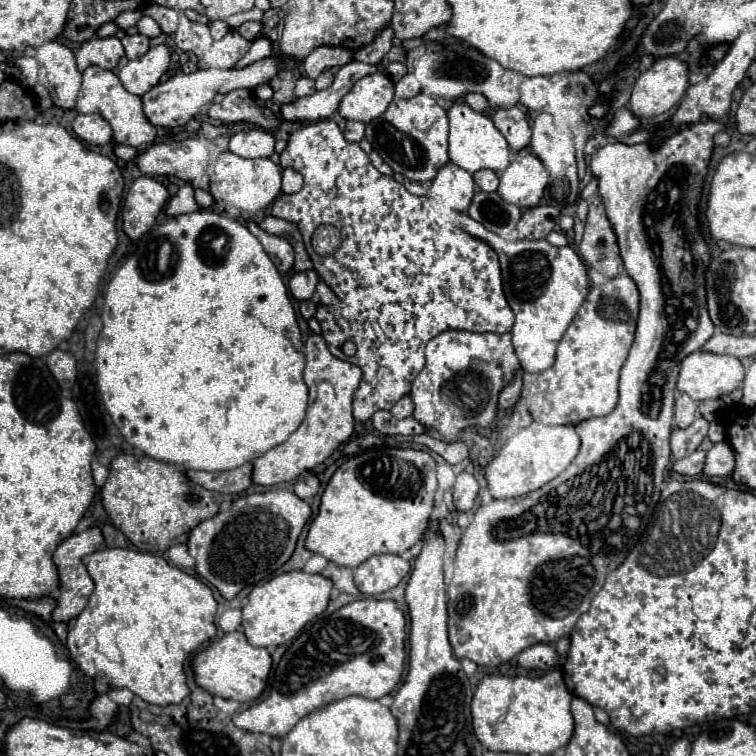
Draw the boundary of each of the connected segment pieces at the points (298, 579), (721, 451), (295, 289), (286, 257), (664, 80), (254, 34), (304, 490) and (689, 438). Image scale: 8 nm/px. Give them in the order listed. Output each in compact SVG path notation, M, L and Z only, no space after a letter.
M292 570L255 585L246 606L242 608L242 628L248 642L252 642L252 646L266 648L270 656L278 647L288 647L309 623L326 610L330 590L330 578L322 574L306 574L302 570Z
M722 440L708 450L704 474L706 476L730 476L734 466L736 466L736 452L728 440Z
M304 270L304 272L296 272L292 274L288 286L290 292L296 300L310 300L316 292L316 284L318 284L318 274L316 270Z
M250 222L248 230L252 230L252 234L256 234L256 238L260 240L260 244L264 246L266 254L272 258L274 266L284 274L292 268L294 264L294 248L290 246L290 242L282 236L272 236L268 232L264 232L258 224Z
M668 56L640 74L632 88L630 108L638 118L654 118L670 112L688 90L688 64Z
M246 22L246 24L242 24L242 26L238 28L238 32L240 32L246 40L256 40L256 38L264 36L264 34L260 34L260 32L262 32L262 24L260 24L260 22Z
M304 474L304 476L298 478L298 482L294 486L294 492L303 500L310 500L319 491L319 488L320 482L314 474Z
M702 416L696 418L694 424L686 430L674 428L672 438L670 438L674 460L680 460L680 458L686 458L688 454L692 454L700 446L700 442L704 440L706 434L708 434L708 422Z

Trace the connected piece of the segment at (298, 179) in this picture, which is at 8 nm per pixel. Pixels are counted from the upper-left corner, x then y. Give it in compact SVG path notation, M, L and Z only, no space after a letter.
M286 168L286 170L282 172L282 192L284 192L284 194L294 194L294 192L298 192L300 188L302 188L302 176L300 176L296 170Z

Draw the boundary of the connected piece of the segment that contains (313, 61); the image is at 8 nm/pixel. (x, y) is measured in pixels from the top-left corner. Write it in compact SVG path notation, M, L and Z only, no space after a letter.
M320 46L304 60L304 72L308 78L316 80L324 68L344 66L352 60L352 52L340 46Z

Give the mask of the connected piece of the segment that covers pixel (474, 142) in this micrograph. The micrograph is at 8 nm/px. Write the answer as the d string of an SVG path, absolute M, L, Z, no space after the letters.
M456 102L448 110L448 118L450 118L448 156L450 156L452 164L456 164L456 166L460 166L460 168L464 168L468 172L490 168L490 170L496 170L500 174L500 172L504 172L508 168L510 146L506 142L506 138L500 134L500 130L494 126L490 116L472 110L466 102Z

